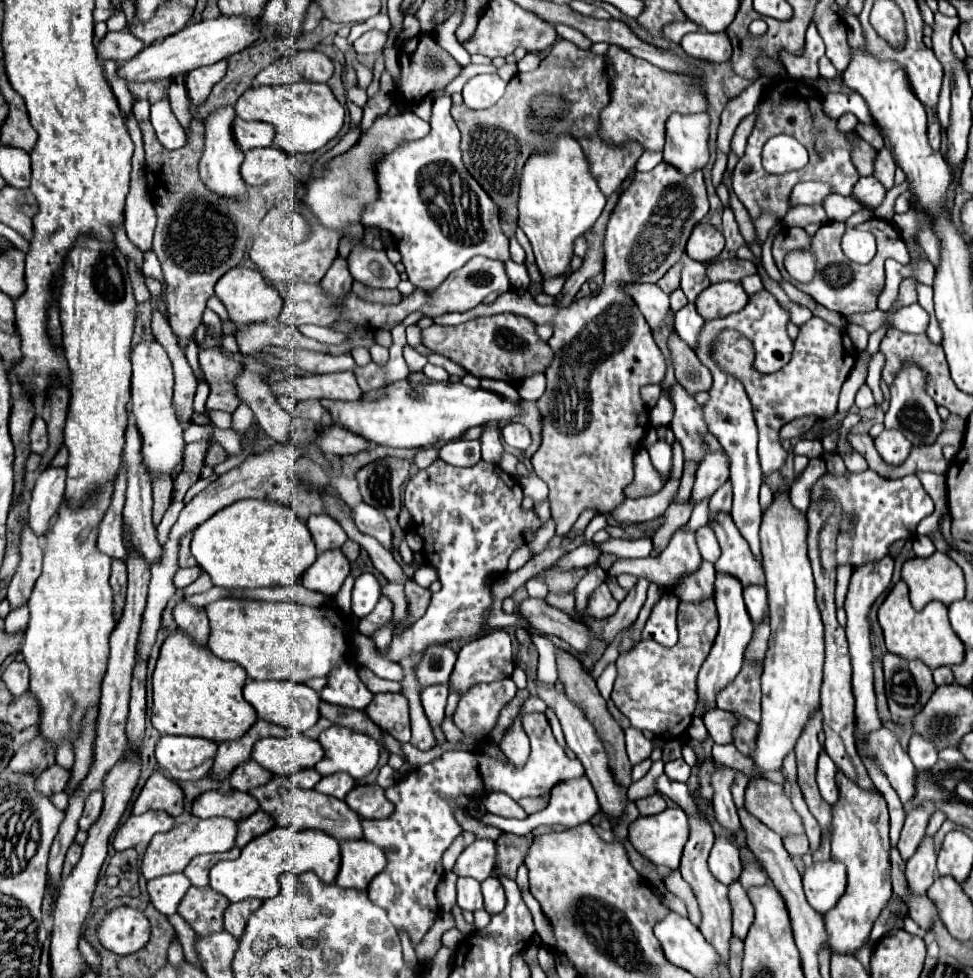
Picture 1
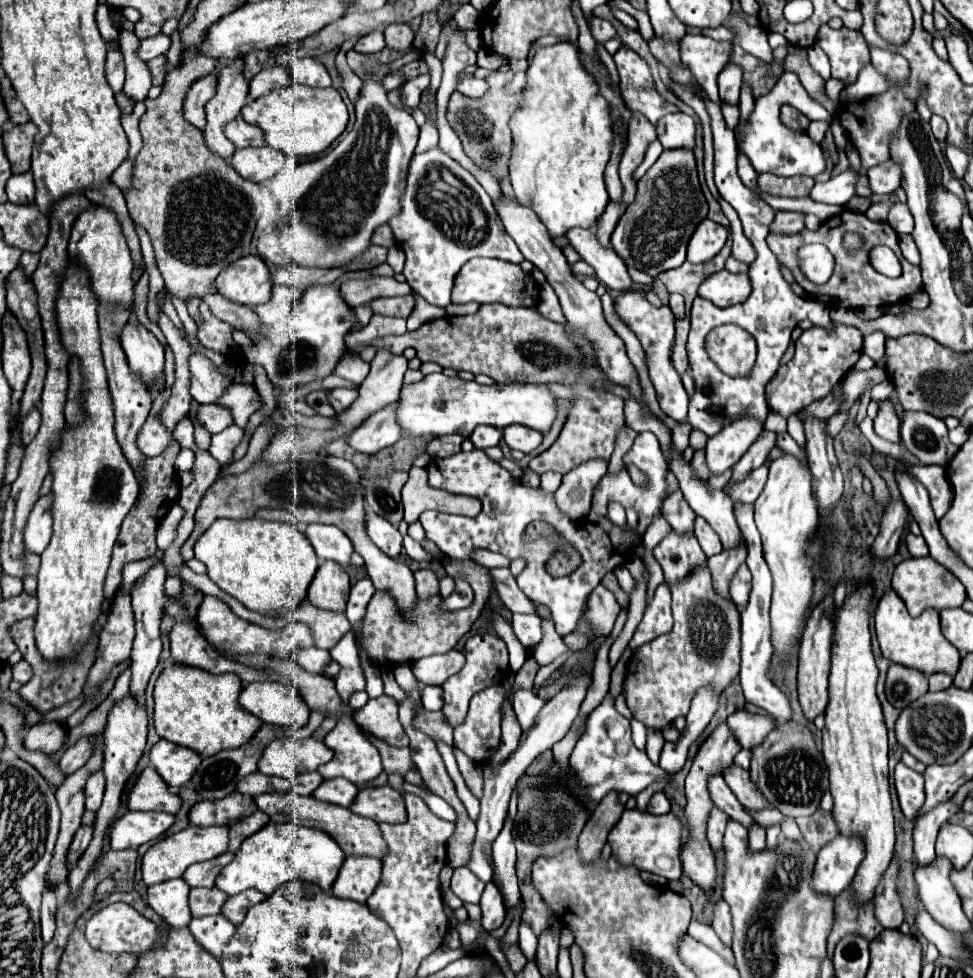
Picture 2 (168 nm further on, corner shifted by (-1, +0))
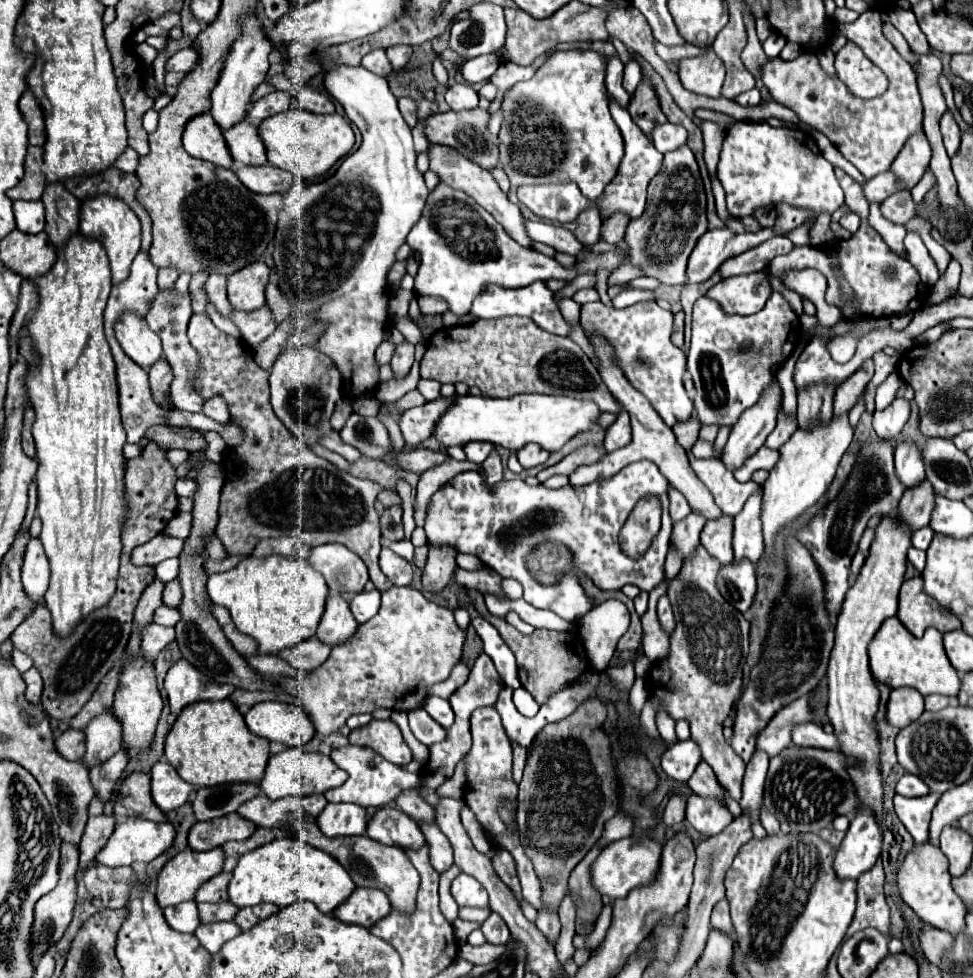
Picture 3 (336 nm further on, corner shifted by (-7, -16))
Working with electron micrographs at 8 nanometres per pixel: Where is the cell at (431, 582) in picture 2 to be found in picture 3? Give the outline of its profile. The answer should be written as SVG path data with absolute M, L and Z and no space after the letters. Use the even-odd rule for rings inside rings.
M428 544L428 562L422 574L424 590L440 592L452 580L456 568L456 548L436 548Z

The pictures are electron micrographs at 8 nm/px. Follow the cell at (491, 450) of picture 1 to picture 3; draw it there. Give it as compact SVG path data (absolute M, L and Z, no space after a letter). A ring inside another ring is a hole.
M473 441L466 444L462 450L464 450L464 454L466 454L468 460L472 460L476 464L482 464L488 458L488 454L492 452L492 448L494 446L489 442Z

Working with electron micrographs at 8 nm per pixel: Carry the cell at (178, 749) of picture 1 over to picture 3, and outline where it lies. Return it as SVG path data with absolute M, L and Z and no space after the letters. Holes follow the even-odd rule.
M166 760L154 764L150 794L152 794L152 802L156 802L156 806L162 812L180 808L184 802L188 802L190 792L192 792L192 784L184 782Z

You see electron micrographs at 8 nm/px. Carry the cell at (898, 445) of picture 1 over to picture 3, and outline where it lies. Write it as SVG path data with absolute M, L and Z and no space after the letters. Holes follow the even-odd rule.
M896 398L888 408L874 412L874 430L878 438L896 438L910 416L910 402L906 398Z

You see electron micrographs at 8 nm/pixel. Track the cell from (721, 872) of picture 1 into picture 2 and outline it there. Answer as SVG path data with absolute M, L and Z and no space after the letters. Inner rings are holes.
M712 808L710 820L708 820L708 842L714 852L722 852L722 838L724 838L724 828L726 828L728 816L720 808Z

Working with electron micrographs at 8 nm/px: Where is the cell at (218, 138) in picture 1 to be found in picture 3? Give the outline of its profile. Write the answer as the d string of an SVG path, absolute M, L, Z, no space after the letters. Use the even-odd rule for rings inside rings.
M256 12L242 14L238 24L240 24L240 36L232 42L230 50L226 52L218 84L212 90L212 110L210 110L210 114L222 130L228 130L230 126L244 120L244 114L246 114L248 102L250 102L250 94L264 80L266 70L270 66L268 56L274 48L272 42L266 38L264 24L262 24L262 20L258 18Z

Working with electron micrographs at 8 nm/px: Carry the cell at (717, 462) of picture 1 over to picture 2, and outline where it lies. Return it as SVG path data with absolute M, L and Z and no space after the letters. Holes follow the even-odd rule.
M746 418L724 426L722 432L708 438L706 466L710 470L710 476L720 476L730 470L746 454L750 444L754 444L760 432L762 424L754 418Z

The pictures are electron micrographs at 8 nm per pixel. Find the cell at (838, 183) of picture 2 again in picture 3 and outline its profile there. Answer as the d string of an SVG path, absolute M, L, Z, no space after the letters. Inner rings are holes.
M882 172L878 176L874 176L872 180L868 180L864 186L862 186L868 202L876 200L876 202L882 202L886 200L888 196L892 196L894 192L900 190L900 184L896 184L896 176L892 176L892 172Z

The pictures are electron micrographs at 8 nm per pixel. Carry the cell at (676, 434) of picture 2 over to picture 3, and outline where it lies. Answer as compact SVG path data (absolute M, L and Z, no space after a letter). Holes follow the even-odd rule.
M692 414L692 420L686 420L686 424L676 424L676 428L672 428L672 432L682 448L692 448L692 444L698 440L700 426L702 426L700 420L696 420L696 416Z

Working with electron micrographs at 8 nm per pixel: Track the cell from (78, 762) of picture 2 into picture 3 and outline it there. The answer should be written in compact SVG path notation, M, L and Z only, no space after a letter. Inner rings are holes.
M102 712L94 716L86 726L86 754L82 758L86 768L94 768L96 764L108 760L114 752L120 750L120 724L112 712Z

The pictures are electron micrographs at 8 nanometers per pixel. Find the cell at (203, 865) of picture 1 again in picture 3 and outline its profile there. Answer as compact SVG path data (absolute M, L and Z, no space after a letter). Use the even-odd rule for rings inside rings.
M220 872L206 884L202 884L196 892L196 902L226 902L228 900L228 884L230 884L232 874L230 872Z

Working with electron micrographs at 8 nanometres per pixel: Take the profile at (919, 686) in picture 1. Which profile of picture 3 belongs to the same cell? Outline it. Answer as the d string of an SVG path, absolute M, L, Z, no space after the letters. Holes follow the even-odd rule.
M896 688L890 692L886 704L886 722L896 728L904 728L920 718L924 712L924 696L912 688Z

